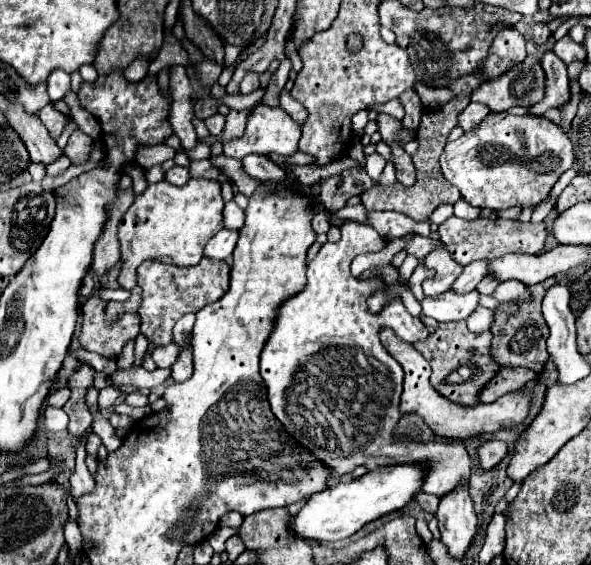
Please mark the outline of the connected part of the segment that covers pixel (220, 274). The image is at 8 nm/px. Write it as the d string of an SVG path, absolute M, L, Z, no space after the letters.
M203 257L195 267L179 269L159 261L147 261L137 269L139 287L143 289L143 303L139 307L141 333L155 345L167 345L173 339L173 327L185 313L197 313L207 303L217 301L229 289L229 265Z

